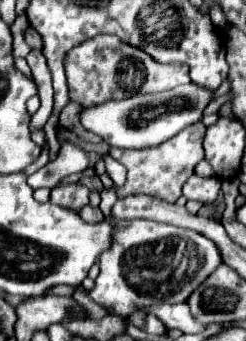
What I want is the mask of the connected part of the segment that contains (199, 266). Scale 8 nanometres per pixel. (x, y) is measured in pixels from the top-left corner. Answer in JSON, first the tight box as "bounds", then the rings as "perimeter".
{"bounds":[90,190,222,316],"perimeter":[[[104,190],[100,196],[100,210],[114,226],[114,238],[112,246],[104,250],[98,260],[100,274],[90,296],[108,312],[128,316],[134,312],[134,304],[154,306],[154,302],[186,302],[190,290],[200,286],[202,278],[222,264],[218,248],[208,238],[202,238],[202,234],[150,220],[116,220],[112,216],[116,190]]]}

